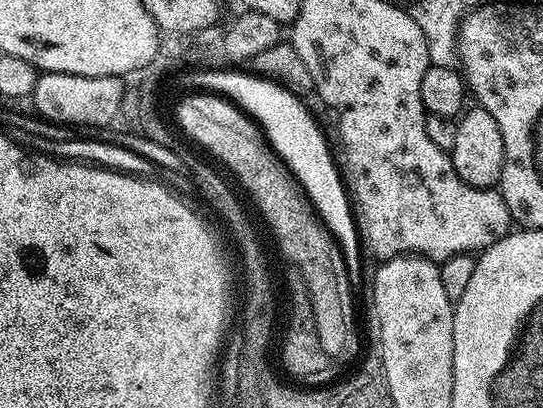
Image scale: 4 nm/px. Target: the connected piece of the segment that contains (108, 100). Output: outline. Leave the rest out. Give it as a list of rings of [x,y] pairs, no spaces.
[[[43,72],[39,76],[32,104],[39,118],[69,127],[92,128],[110,127],[118,121],[122,103],[123,78],[89,77],[88,75],[72,75],[71,73]]]

